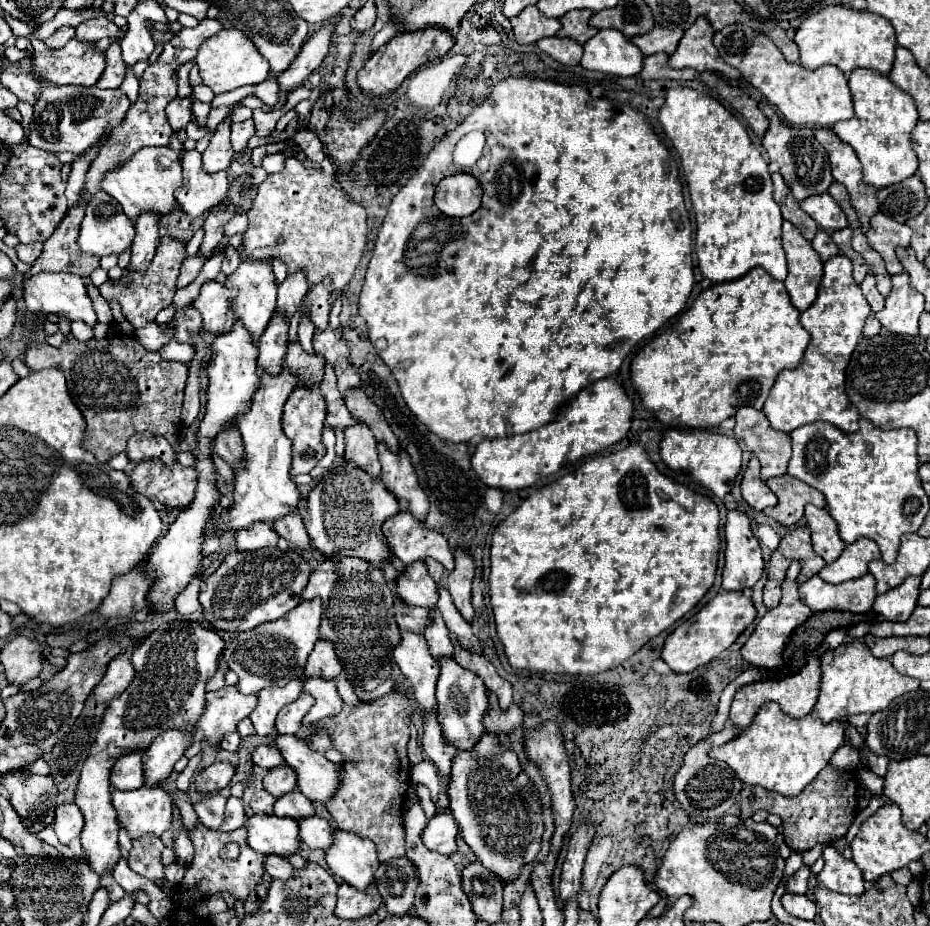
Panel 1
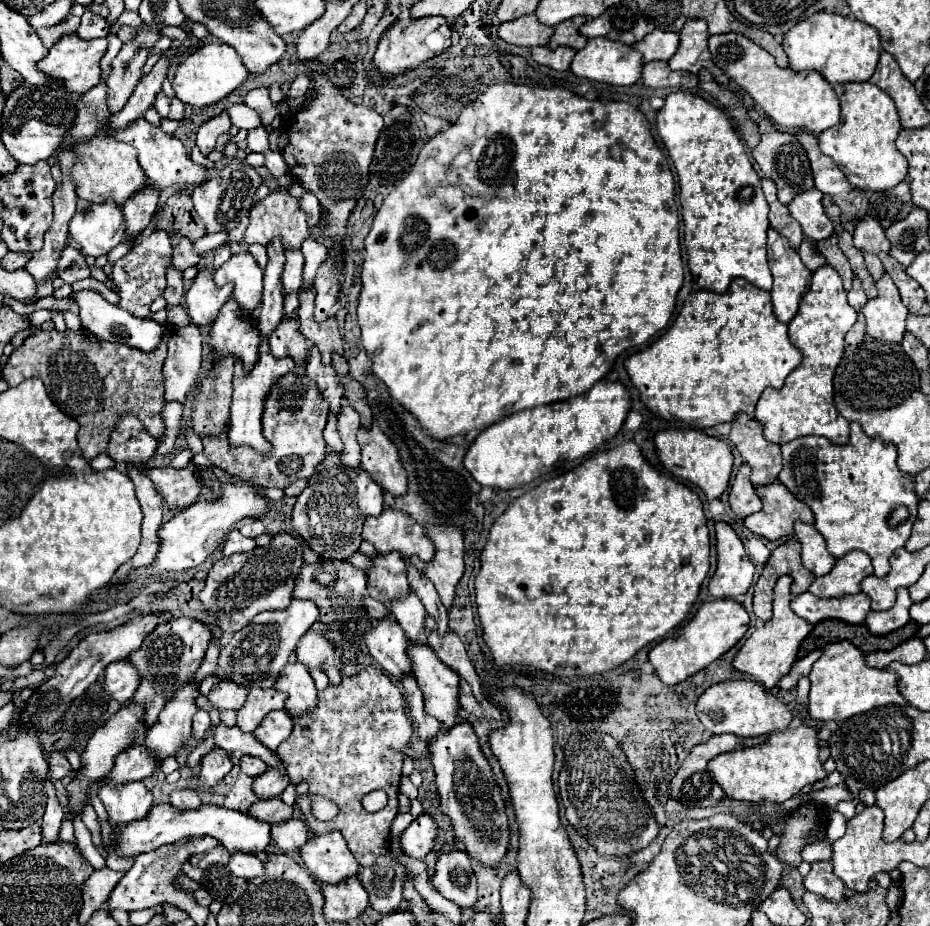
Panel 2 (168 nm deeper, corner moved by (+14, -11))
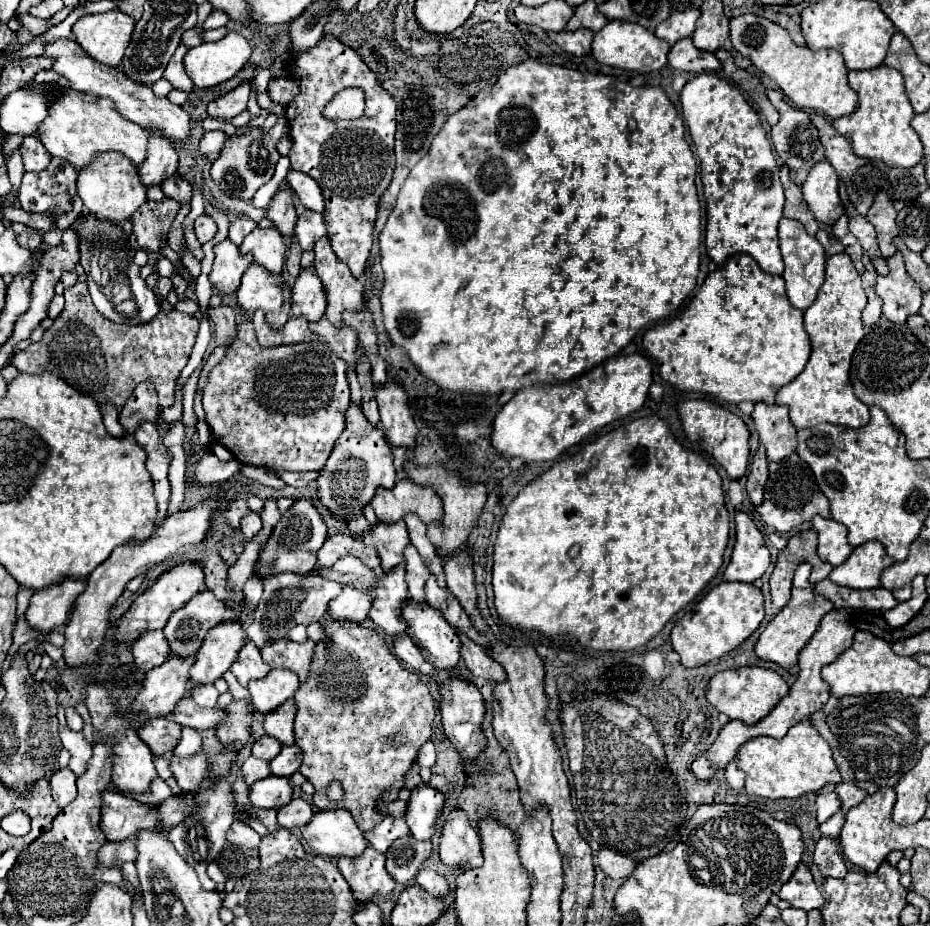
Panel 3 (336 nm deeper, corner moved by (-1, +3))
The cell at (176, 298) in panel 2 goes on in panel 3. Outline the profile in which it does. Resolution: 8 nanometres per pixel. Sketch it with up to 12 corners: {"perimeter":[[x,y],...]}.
{"perimeter":[[173,174],[161,186],[165,196],[179,204],[191,200],[191,184]]}

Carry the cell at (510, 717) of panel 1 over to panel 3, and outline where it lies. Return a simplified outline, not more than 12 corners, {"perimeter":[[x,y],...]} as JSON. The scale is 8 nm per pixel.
{"perimeter":[[465,634],[461,658],[473,676],[503,682],[505,670]]}

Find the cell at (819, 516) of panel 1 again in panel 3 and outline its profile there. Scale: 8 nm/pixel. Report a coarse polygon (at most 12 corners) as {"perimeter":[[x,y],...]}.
{"perimeter":[[813,518],[819,558],[843,564],[853,550],[847,528],[831,518]]}

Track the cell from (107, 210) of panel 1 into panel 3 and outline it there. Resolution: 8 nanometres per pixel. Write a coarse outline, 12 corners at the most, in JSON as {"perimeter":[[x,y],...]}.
{"perimeter":[[123,154],[79,170],[77,194],[99,220],[129,220],[147,200]]}

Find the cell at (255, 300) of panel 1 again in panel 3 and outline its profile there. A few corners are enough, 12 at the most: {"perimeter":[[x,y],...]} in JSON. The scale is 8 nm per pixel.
{"perimeter":[[255,228],[239,246],[279,274],[287,244],[275,228]]}

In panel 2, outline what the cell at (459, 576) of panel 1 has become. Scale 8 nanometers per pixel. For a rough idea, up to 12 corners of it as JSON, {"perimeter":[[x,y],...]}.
{"perimeter":[[428,526],[434,560],[410,562],[436,586],[446,610],[464,574],[462,532]]}

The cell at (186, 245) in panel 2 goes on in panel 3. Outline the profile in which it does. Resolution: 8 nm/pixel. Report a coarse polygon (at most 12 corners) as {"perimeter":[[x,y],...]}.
{"perimeter":[[211,216],[195,220],[195,234],[201,244],[213,240],[217,224]]}

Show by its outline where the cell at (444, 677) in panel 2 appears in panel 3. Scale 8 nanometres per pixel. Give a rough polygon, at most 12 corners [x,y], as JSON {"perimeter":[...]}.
{"perimeter":[[403,602],[407,634],[435,668],[459,662],[459,636],[439,610]]}

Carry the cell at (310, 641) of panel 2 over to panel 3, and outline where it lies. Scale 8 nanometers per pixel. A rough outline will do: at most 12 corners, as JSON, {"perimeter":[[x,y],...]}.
{"perimeter":[[353,584],[329,602],[337,620],[363,622],[373,602],[371,590]]}

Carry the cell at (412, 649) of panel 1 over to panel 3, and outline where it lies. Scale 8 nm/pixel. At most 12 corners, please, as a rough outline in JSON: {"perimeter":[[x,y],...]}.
{"perimeter":[[403,562],[381,574],[369,618],[391,638],[407,630]]}

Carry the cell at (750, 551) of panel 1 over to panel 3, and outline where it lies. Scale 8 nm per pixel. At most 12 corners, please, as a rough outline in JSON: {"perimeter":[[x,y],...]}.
{"perimeter":[[737,512],[737,542],[725,580],[755,582],[771,564],[747,514]]}

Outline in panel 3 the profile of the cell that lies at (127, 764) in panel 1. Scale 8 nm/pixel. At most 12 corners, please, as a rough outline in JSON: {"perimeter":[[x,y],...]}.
{"perimeter":[[151,718],[139,736],[153,754],[167,756],[179,744],[181,726]]}

